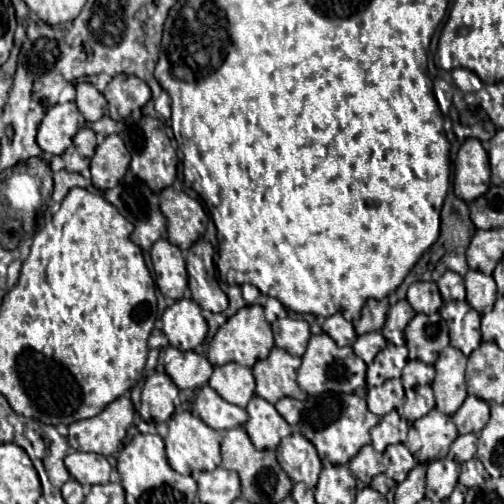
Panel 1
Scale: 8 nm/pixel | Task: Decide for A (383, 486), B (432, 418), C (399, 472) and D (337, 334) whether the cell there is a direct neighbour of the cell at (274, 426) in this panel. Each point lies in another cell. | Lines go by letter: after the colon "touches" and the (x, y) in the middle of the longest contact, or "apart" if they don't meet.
A: apart
B: apart
C: apart
D: apart

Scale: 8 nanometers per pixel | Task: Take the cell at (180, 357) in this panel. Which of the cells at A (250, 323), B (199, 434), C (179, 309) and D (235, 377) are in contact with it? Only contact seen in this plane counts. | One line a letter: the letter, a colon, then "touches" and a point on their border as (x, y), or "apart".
A: touches (208, 360)
B: apart
C: touches (181, 350)
D: touches (211, 374)

